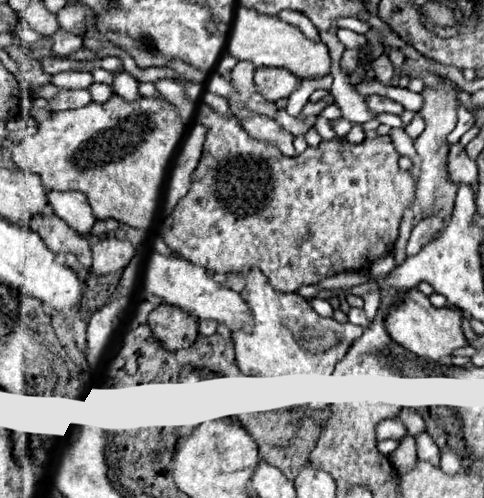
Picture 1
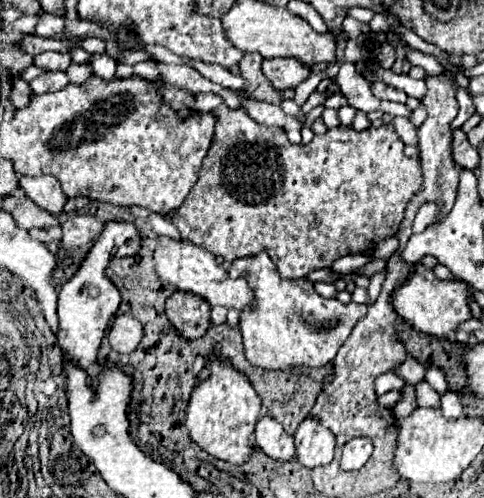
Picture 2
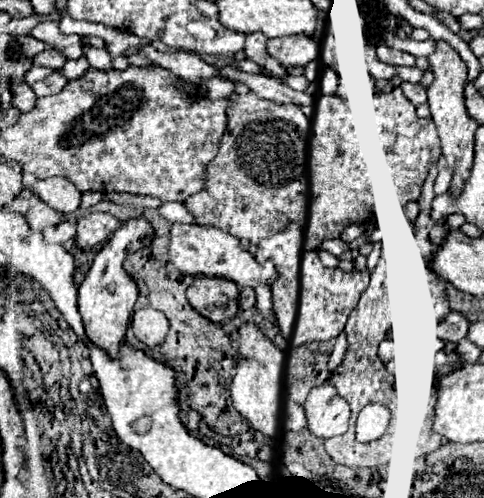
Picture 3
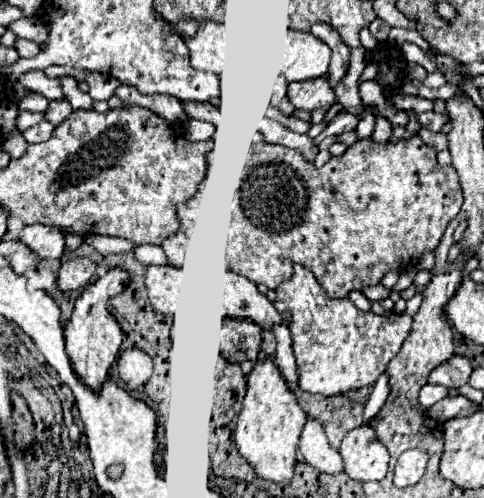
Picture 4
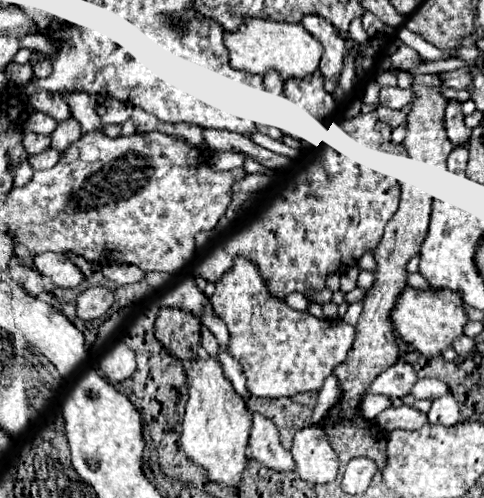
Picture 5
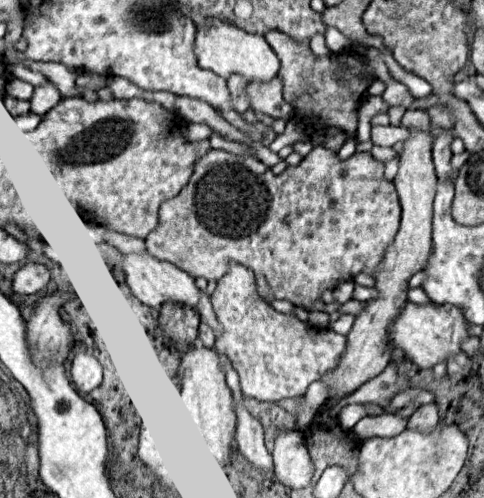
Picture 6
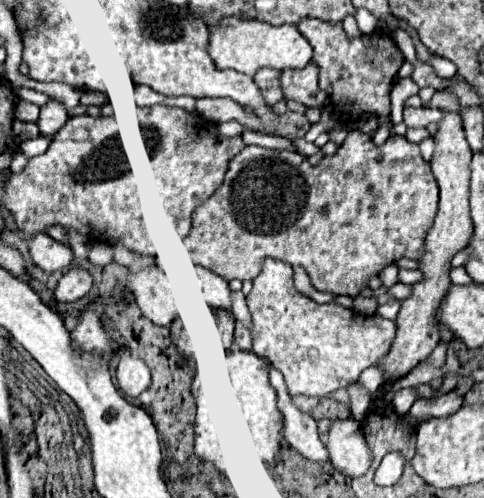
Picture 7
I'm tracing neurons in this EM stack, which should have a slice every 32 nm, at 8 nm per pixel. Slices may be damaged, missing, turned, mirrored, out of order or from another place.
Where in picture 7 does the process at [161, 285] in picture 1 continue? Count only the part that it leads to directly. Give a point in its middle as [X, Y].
[160, 297]

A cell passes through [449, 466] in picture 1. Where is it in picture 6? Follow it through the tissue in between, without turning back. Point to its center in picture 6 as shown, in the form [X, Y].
[426, 418]

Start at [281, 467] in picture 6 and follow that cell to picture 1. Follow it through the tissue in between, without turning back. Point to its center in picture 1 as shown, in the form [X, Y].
[316, 489]

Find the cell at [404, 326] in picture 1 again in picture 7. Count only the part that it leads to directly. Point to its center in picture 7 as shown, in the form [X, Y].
[481, 314]

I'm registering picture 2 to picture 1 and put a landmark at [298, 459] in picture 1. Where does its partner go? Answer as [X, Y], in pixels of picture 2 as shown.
[298, 416]

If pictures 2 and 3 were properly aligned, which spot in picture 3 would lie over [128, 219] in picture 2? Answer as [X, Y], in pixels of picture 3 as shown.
[145, 211]

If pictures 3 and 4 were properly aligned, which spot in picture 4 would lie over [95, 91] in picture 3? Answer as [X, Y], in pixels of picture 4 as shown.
[81, 135]

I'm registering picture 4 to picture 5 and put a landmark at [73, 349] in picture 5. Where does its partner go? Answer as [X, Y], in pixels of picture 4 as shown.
[50, 323]

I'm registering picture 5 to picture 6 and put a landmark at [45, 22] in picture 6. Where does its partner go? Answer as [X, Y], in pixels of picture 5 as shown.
[68, 46]

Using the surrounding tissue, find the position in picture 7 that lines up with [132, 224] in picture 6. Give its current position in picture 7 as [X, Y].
[143, 241]

